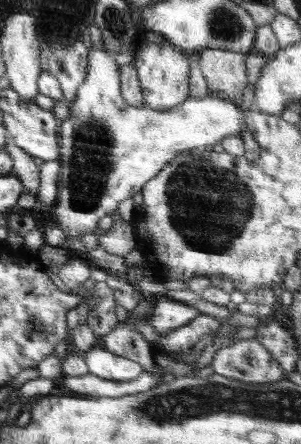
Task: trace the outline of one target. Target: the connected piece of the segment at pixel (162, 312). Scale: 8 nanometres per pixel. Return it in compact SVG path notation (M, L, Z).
M164 295L157 296L156 304L148 315L150 327L159 334L184 327L195 319L199 311L188 304L177 302Z

